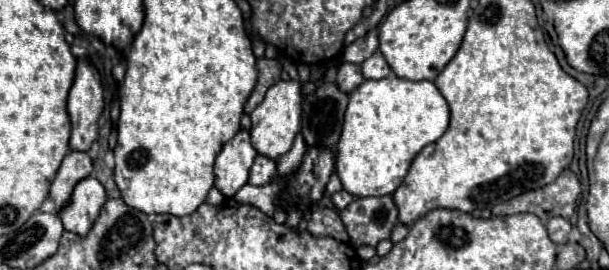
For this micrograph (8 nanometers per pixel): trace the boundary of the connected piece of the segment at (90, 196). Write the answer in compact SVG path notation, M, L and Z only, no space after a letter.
M89 176L81 180L71 194L71 202L61 210L63 228L81 238L87 236L105 200L107 200L107 192L97 178Z

